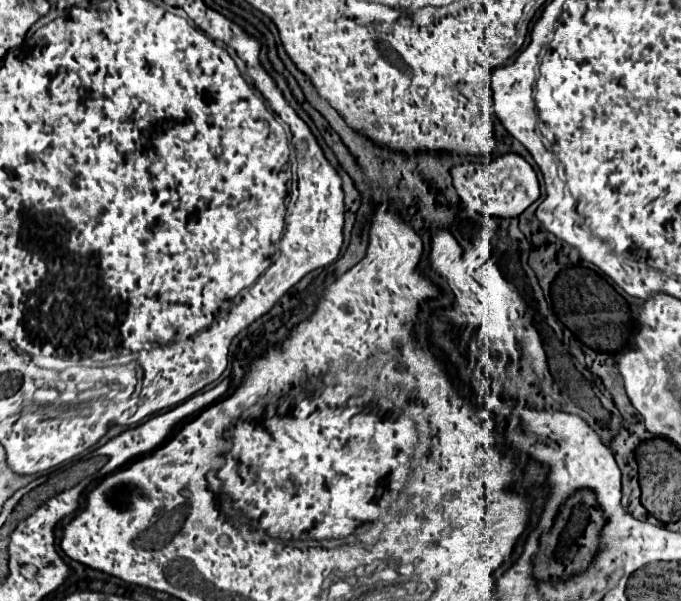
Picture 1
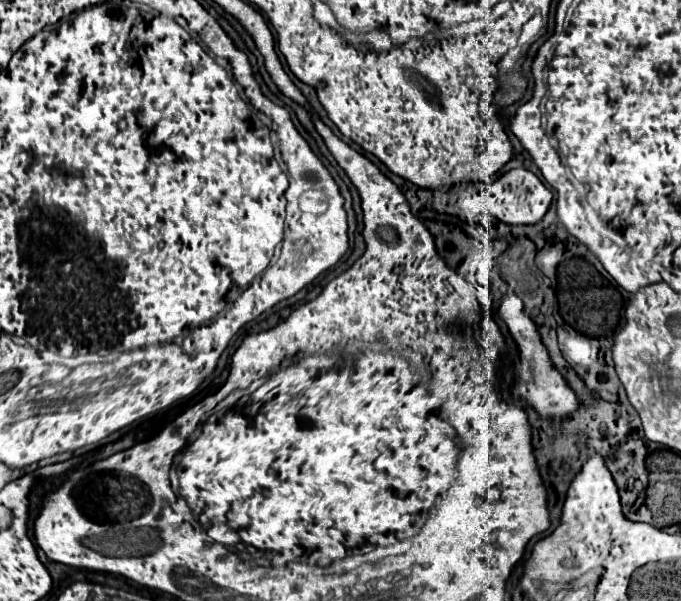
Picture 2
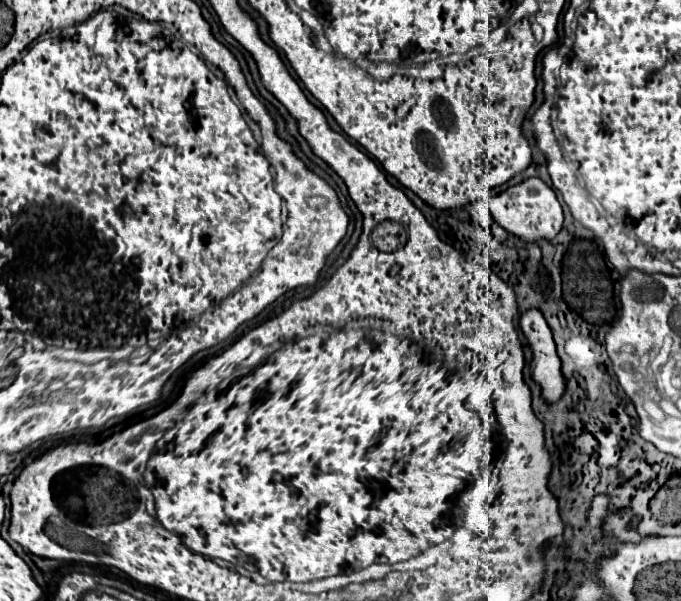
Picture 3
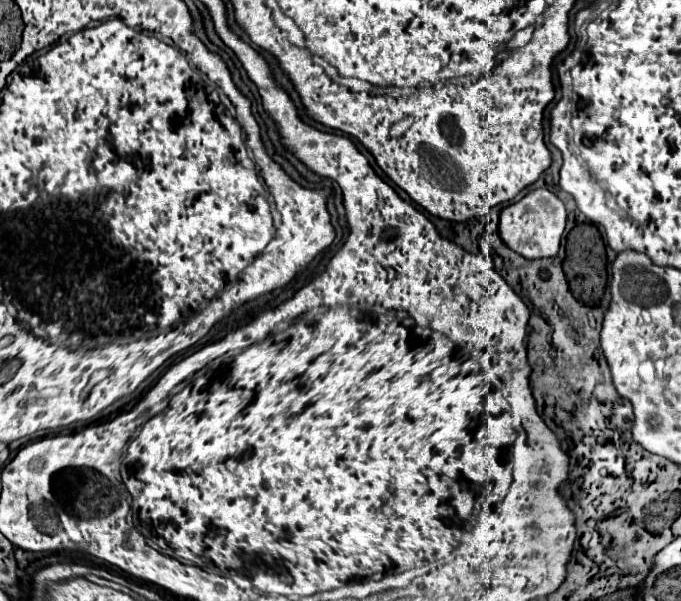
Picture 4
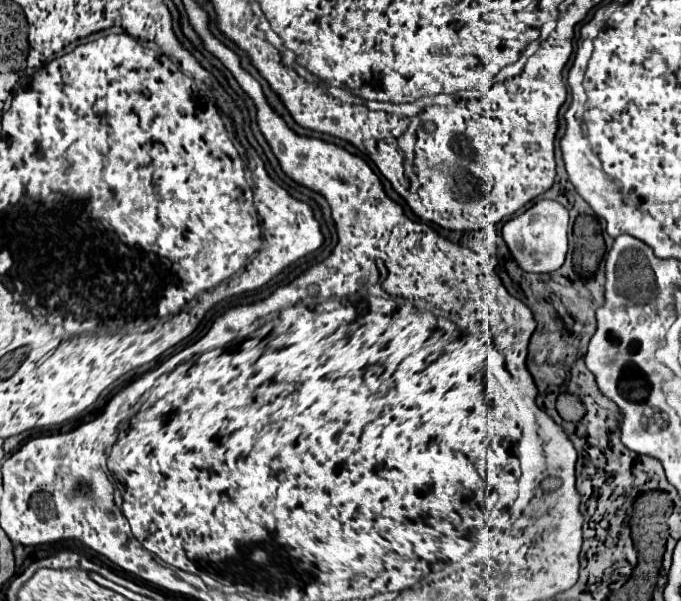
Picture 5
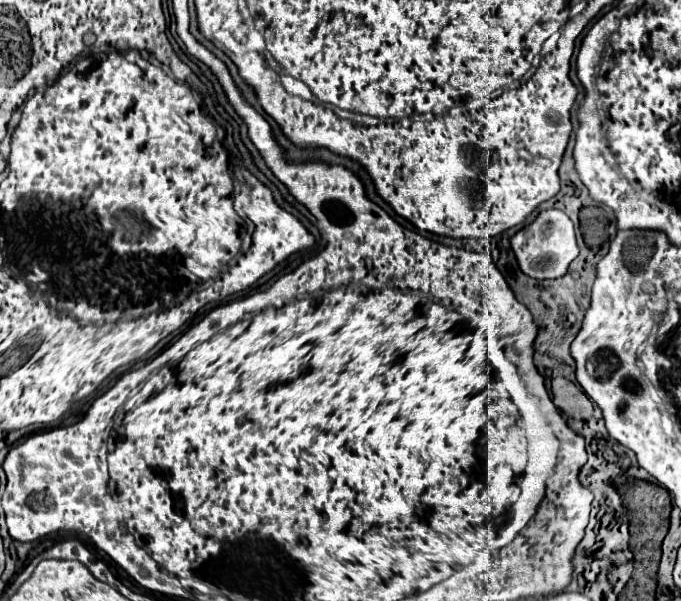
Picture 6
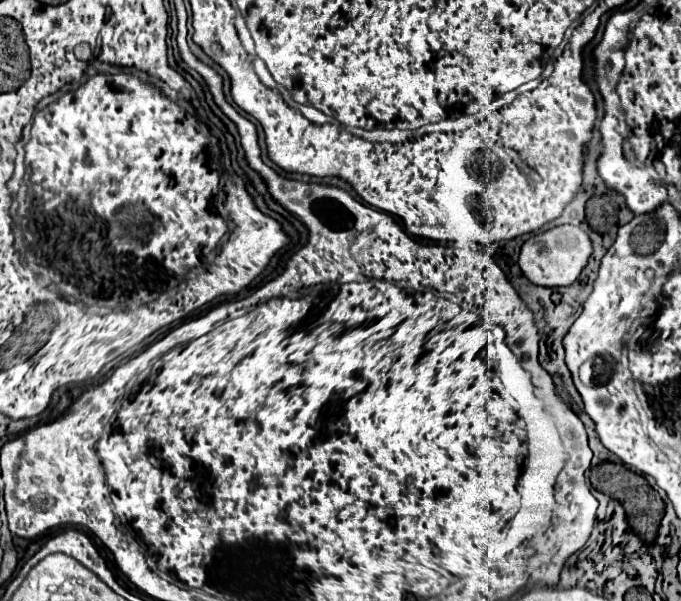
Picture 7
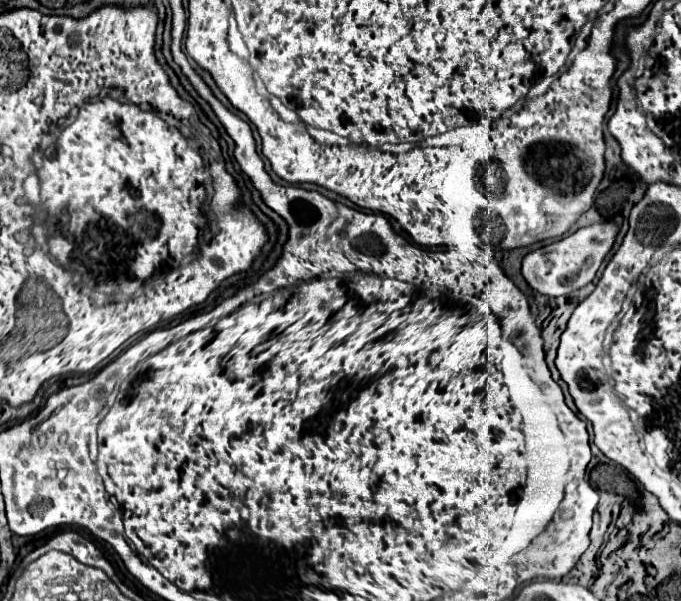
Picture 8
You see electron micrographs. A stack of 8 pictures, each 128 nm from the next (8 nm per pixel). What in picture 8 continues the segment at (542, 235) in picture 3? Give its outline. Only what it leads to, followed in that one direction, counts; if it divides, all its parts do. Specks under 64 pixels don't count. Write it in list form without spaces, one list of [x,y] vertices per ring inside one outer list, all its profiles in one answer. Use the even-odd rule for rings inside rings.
[[[602,220],[586,228],[580,228],[574,234],[562,238],[560,242],[554,242],[542,250],[530,252],[522,260],[522,276],[532,290],[544,296],[564,296],[574,290],[580,290],[586,284],[590,284],[592,278],[596,276],[602,260],[612,250],[618,232],[620,228],[612,220]]]

